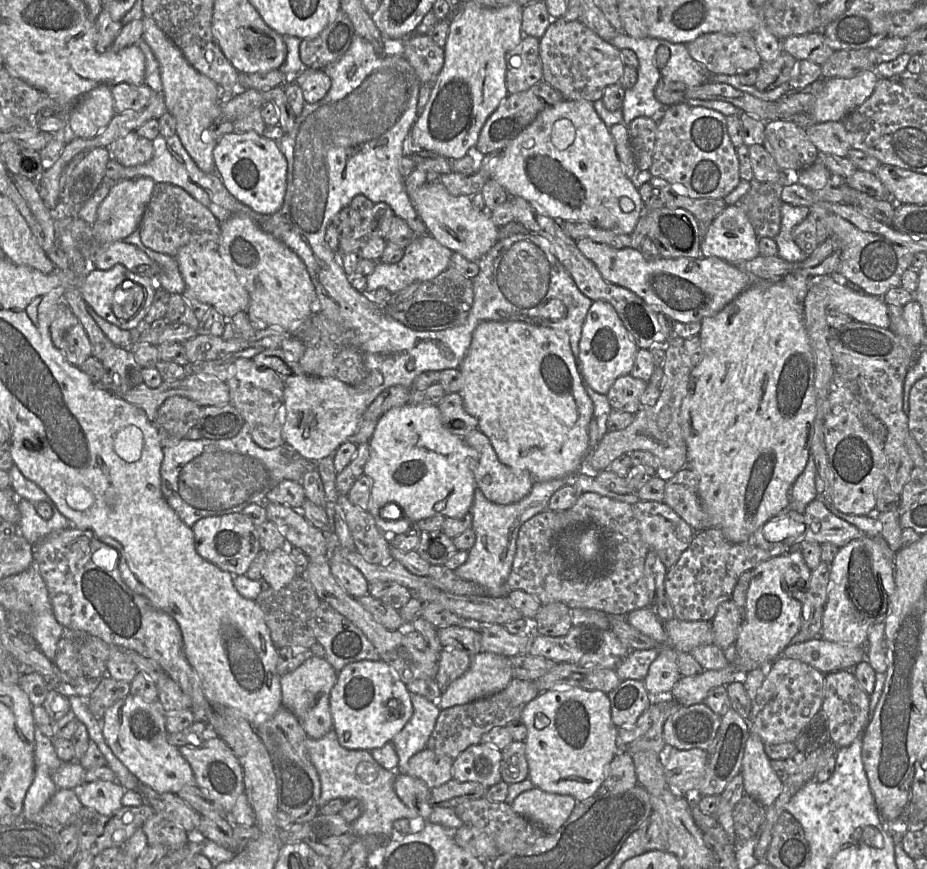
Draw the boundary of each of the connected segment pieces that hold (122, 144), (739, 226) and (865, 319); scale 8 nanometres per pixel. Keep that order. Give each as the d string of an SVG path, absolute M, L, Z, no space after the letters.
M136 131L118 138L109 149L112 157L124 167L143 165L154 154L152 141L139 136Z
M739 204L727 205L701 241L701 256L717 257L734 265L760 255L758 237Z
M831 275L810 279L814 284L827 288L828 310L836 309L849 315L854 321L889 328L887 304L881 297L869 295L847 285L841 285Z

